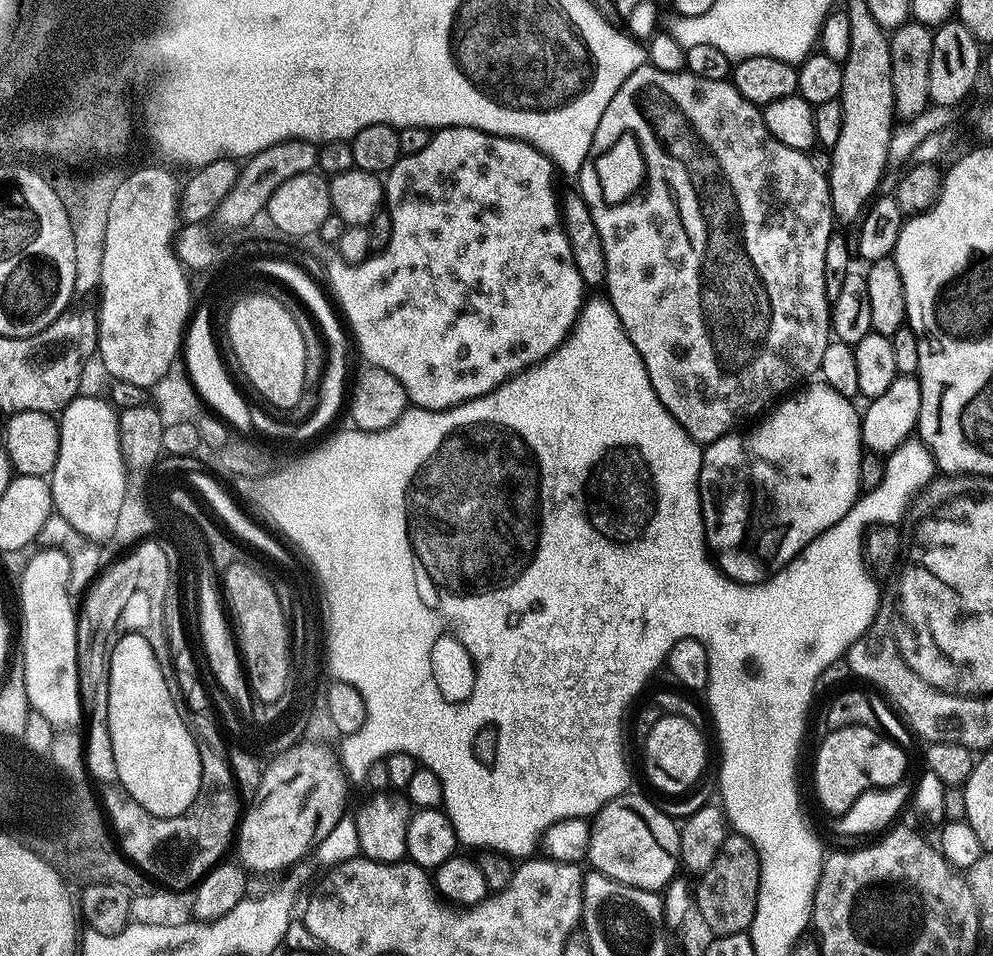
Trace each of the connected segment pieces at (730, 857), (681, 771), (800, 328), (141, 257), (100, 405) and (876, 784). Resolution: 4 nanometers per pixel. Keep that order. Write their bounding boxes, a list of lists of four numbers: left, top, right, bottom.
[[694,835,760,936],[643,715,708,796],[578,62,834,446],[98,172,194,390],[48,395,126,544],[816,726,908,817]]

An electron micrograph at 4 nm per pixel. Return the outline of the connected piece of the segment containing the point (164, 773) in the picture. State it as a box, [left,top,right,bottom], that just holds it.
[112,633,200,813]

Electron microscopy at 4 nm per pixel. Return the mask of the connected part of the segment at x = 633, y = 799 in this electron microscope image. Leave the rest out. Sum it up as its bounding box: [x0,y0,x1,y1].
[586,794,681,892]

